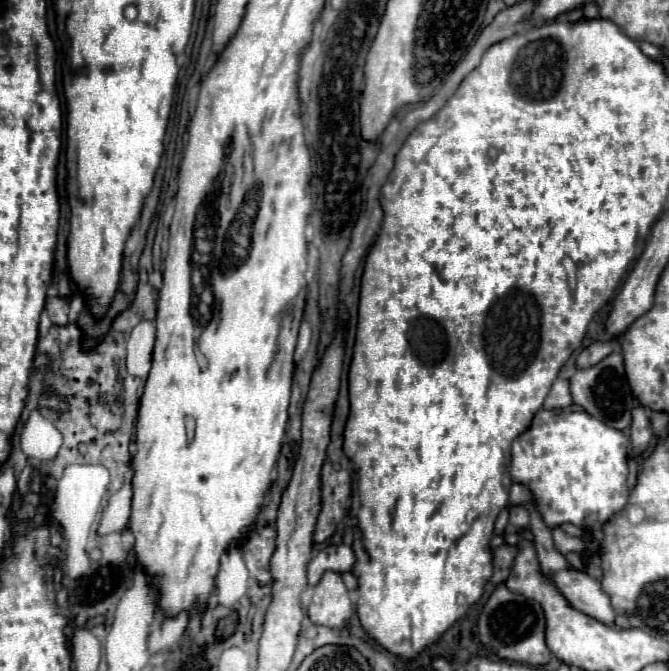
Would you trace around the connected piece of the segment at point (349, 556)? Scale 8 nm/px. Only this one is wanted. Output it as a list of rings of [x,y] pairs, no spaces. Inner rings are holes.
[[[329,545],[321,551],[315,553],[315,557],[309,561],[307,567],[307,583],[317,585],[321,575],[325,571],[335,571],[335,573],[347,573],[355,565],[355,553],[349,545]]]

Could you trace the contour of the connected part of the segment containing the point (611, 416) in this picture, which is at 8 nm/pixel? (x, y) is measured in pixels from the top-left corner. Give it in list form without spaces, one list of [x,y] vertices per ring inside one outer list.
[[[621,353],[607,355],[601,363],[589,367],[589,369],[577,369],[573,377],[569,379],[571,385],[571,397],[573,403],[583,407],[589,415],[601,419],[603,423],[609,423],[615,429],[627,429],[631,425],[631,411],[637,405],[631,393],[627,391],[629,383],[623,371],[623,357]]]

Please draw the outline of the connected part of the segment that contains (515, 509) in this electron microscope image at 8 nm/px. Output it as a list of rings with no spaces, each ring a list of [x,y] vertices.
[[[511,505],[509,507],[509,525],[525,529],[529,525],[529,513],[527,513],[527,509],[521,507],[521,505]]]

